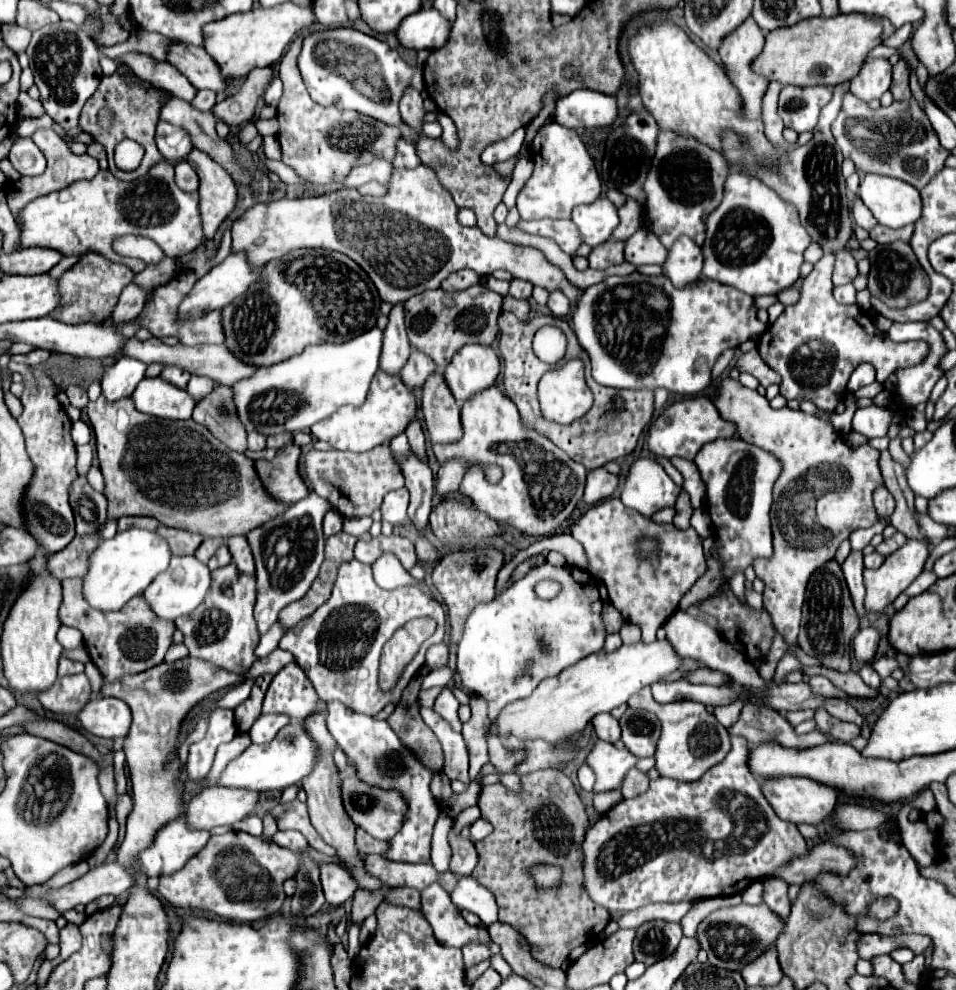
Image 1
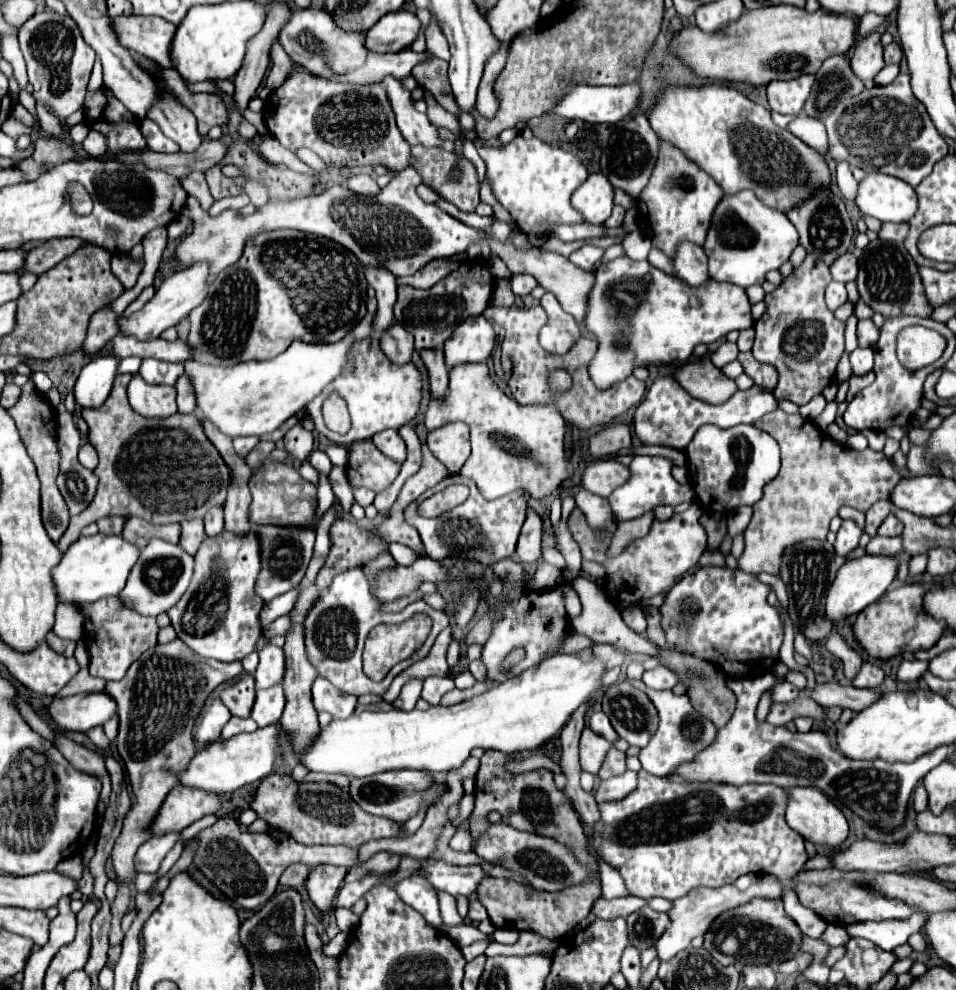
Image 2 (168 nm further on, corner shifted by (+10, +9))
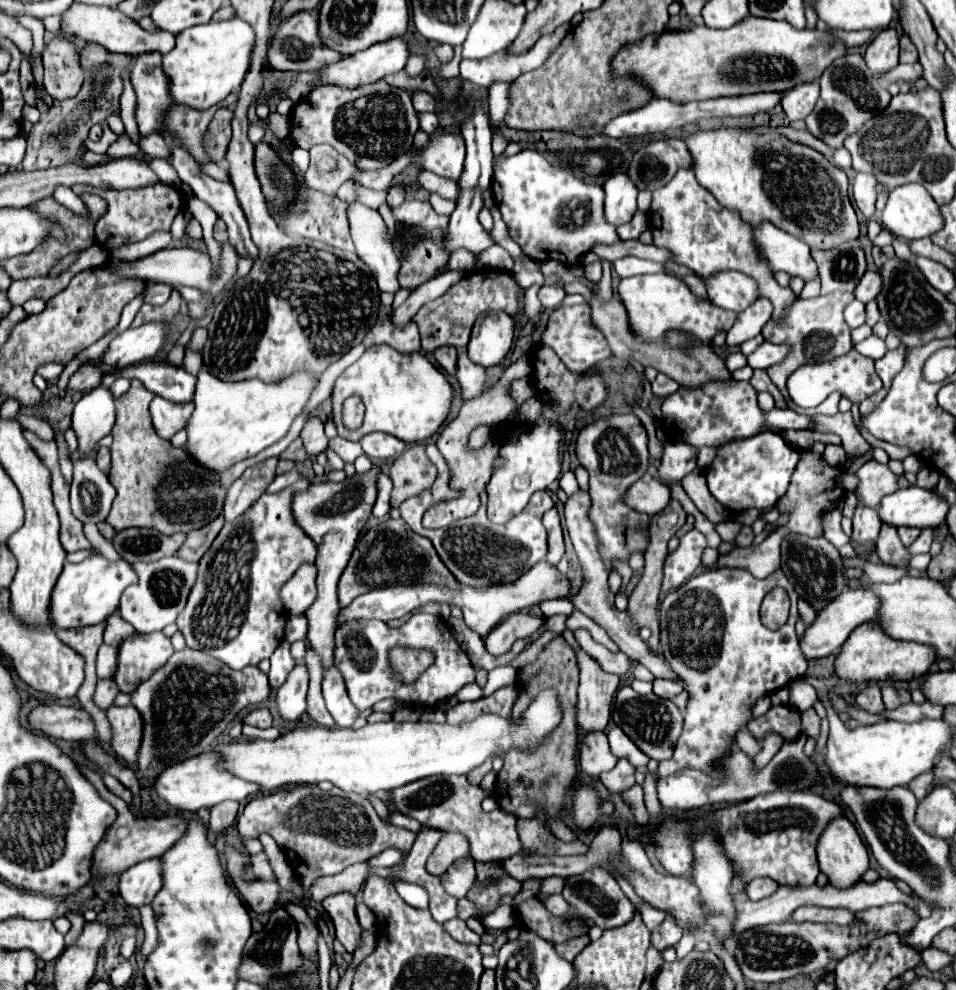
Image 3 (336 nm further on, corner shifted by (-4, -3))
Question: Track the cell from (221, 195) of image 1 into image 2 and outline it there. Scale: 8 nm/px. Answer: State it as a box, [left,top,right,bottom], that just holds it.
[136,56,202,152]

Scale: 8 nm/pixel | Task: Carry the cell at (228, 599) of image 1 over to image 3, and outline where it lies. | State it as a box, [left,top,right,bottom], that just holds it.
[176,478,316,670]

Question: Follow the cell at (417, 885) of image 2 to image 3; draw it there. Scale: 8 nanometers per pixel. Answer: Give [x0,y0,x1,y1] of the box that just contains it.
[396,882,428,908]

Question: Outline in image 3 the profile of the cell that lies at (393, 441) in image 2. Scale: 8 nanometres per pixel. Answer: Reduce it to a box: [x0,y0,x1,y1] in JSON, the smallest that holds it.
[360,432,406,460]

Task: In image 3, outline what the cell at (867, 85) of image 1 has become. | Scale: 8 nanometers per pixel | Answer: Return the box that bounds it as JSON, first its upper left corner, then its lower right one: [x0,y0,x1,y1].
[866,28,898,76]

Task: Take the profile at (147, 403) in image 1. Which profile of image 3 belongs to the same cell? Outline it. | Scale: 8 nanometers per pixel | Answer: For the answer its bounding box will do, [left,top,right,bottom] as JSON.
[150,396,194,440]

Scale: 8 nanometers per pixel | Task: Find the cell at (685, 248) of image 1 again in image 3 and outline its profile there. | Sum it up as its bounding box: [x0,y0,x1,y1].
[704,270,758,312]

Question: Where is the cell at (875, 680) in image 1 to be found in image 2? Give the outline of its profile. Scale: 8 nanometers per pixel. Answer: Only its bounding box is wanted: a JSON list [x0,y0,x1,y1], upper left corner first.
[854,662,884,688]

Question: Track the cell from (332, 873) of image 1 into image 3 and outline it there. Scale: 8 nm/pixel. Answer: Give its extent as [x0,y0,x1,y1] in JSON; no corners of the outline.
[322,892,362,952]

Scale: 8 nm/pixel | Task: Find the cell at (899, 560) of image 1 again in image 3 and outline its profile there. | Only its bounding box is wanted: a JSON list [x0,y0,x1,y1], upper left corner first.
[800,588,880,660]

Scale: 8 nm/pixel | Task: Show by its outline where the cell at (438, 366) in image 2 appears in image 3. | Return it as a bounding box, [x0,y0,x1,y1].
[434,346,458,376]

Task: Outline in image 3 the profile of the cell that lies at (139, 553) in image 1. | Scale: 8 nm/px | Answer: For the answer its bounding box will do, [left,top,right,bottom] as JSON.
[52,554,136,628]

